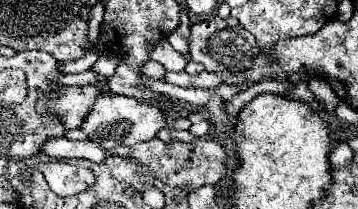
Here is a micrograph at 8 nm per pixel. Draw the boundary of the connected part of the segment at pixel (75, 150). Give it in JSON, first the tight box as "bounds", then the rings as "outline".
{"bounds":[40,138,106,162],"outline":[[[48,138],[40,148],[50,158],[86,158],[90,162],[104,162],[106,150],[90,140],[68,140],[68,138]]]}

